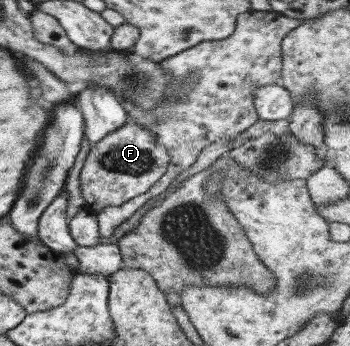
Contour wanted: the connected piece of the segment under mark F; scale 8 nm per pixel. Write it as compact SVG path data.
M127 122L121 128L108 132L107 136L96 142L92 150L88 152L79 172L79 190L84 199L83 210L95 214L100 208L106 206L120 206L131 198L144 194L148 188L165 173L170 162L168 151L164 146L156 143L156 137L148 129Z

